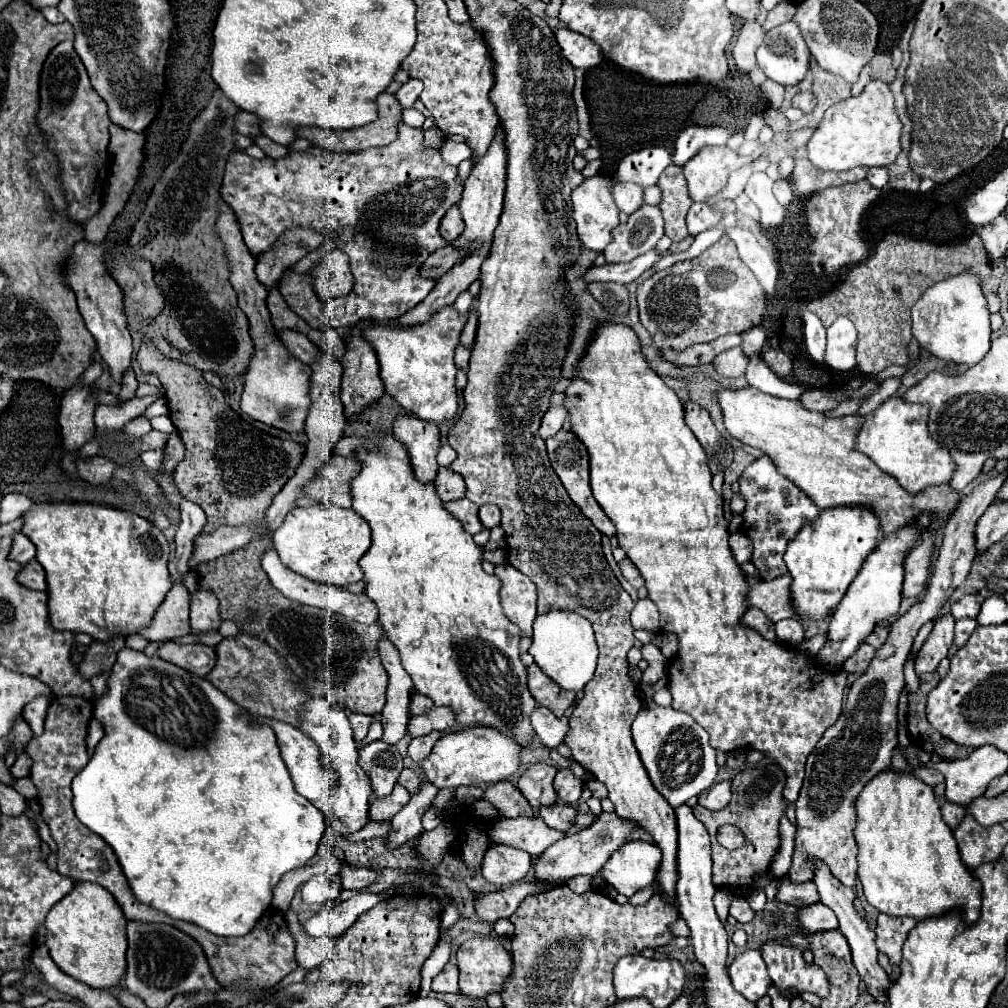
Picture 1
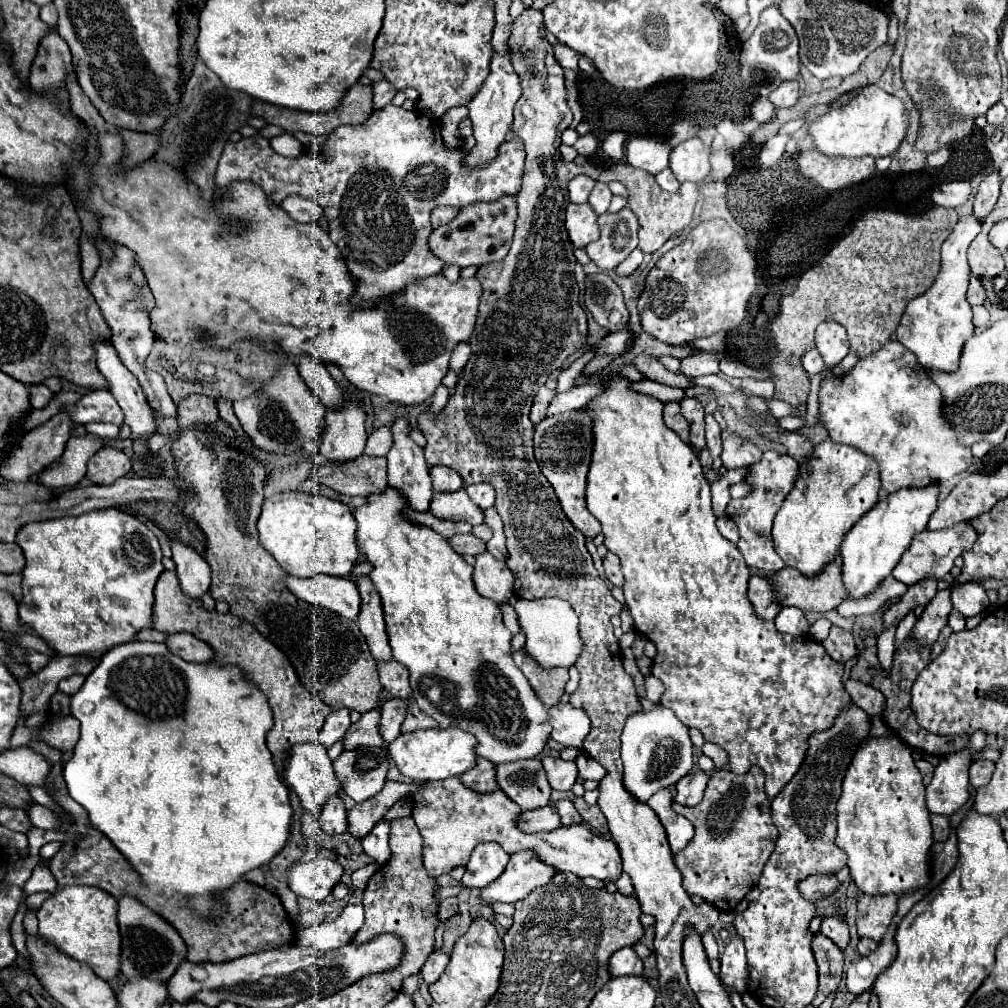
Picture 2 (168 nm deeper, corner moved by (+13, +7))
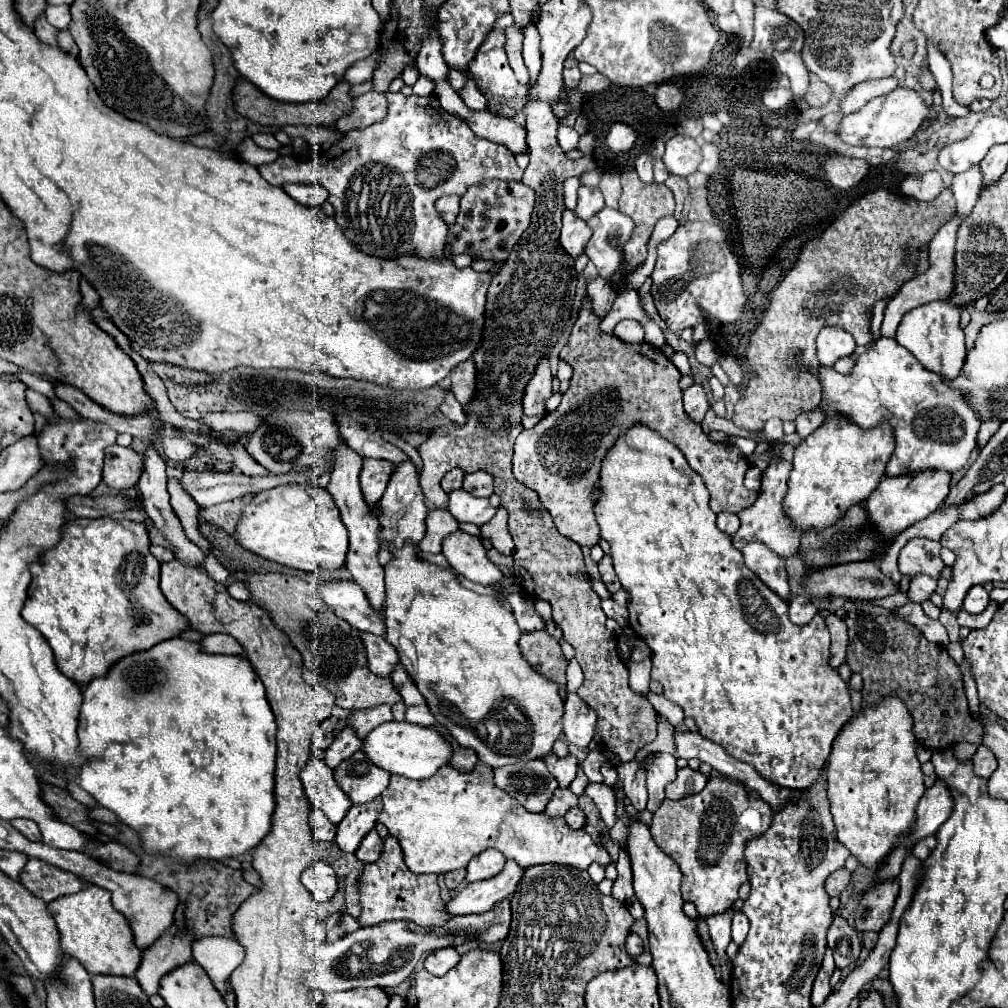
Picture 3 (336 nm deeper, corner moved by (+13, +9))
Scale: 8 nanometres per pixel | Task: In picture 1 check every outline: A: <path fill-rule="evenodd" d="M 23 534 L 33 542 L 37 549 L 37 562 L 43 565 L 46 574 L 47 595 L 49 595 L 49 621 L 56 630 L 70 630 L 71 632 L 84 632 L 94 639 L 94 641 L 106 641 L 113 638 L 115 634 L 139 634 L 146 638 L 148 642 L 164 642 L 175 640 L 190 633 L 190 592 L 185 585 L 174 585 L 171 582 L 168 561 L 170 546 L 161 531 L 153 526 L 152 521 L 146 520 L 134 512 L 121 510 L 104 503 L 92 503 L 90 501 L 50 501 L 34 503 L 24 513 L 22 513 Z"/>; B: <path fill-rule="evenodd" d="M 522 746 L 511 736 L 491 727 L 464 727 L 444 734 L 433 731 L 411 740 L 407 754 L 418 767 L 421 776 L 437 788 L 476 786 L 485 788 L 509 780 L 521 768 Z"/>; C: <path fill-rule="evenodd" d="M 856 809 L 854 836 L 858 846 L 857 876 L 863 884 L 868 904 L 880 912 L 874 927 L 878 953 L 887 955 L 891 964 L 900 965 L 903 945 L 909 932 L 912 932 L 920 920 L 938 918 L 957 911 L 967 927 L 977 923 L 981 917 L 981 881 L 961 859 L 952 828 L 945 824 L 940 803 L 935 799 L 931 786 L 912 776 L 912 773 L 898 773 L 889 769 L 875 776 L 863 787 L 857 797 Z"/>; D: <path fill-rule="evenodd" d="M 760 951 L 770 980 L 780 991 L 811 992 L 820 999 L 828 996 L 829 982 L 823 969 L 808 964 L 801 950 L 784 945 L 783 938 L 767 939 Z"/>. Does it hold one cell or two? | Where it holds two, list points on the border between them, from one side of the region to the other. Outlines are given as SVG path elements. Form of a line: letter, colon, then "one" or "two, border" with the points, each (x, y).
A: two, border (174, 585), (164, 595), (164, 598), (150, 617), (149, 622), (135, 632)
B: two, border (442, 735), (433, 744), (432, 749), (421, 762), (420, 767)
C: two, border (880, 913), (909, 916), (918, 920)
D: one

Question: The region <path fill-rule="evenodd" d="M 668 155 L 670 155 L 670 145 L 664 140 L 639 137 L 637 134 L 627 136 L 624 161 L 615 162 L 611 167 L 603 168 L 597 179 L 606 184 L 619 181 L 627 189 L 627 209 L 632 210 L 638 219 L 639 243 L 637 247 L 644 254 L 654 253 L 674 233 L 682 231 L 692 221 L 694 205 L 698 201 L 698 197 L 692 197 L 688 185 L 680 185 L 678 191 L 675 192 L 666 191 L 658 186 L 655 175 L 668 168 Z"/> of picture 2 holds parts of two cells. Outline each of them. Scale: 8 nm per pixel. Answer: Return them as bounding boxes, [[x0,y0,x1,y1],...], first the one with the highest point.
[[624,136,670,175],[598,161,698,254]]

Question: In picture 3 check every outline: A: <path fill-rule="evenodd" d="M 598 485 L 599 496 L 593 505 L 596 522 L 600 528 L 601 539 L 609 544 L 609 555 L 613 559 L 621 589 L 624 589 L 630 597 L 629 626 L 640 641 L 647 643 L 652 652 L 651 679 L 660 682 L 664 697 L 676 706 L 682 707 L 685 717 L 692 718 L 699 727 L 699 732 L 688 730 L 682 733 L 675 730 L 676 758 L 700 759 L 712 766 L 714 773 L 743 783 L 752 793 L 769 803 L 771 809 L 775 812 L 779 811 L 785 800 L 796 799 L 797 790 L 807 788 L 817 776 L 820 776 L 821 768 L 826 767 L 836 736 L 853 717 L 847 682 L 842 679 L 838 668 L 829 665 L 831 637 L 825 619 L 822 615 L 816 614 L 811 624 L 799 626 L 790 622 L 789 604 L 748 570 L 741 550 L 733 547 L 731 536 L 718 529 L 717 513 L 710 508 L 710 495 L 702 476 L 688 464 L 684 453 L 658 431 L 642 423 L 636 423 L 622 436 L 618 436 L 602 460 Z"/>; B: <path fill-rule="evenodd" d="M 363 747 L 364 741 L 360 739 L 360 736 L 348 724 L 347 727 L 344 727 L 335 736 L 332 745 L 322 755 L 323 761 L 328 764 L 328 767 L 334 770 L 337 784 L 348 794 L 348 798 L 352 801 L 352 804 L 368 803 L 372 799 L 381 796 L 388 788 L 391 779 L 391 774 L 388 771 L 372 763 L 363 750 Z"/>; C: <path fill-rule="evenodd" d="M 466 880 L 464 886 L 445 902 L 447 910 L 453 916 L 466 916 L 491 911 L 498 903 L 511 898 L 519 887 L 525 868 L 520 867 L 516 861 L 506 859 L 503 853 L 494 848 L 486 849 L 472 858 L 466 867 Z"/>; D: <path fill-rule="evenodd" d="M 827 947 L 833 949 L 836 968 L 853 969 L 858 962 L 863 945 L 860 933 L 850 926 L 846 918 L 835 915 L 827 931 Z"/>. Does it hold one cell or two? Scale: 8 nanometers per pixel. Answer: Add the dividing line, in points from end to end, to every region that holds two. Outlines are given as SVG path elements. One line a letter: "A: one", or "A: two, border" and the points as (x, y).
A: two, border (698, 732), (721, 746), (734, 758), (747, 762), (773, 784), (795, 791)
B: two, border (362, 750), (358, 750), (344, 758), (333, 769)
C: two, border (507, 860), (503, 867), (493, 876), (465, 883)
D: one

